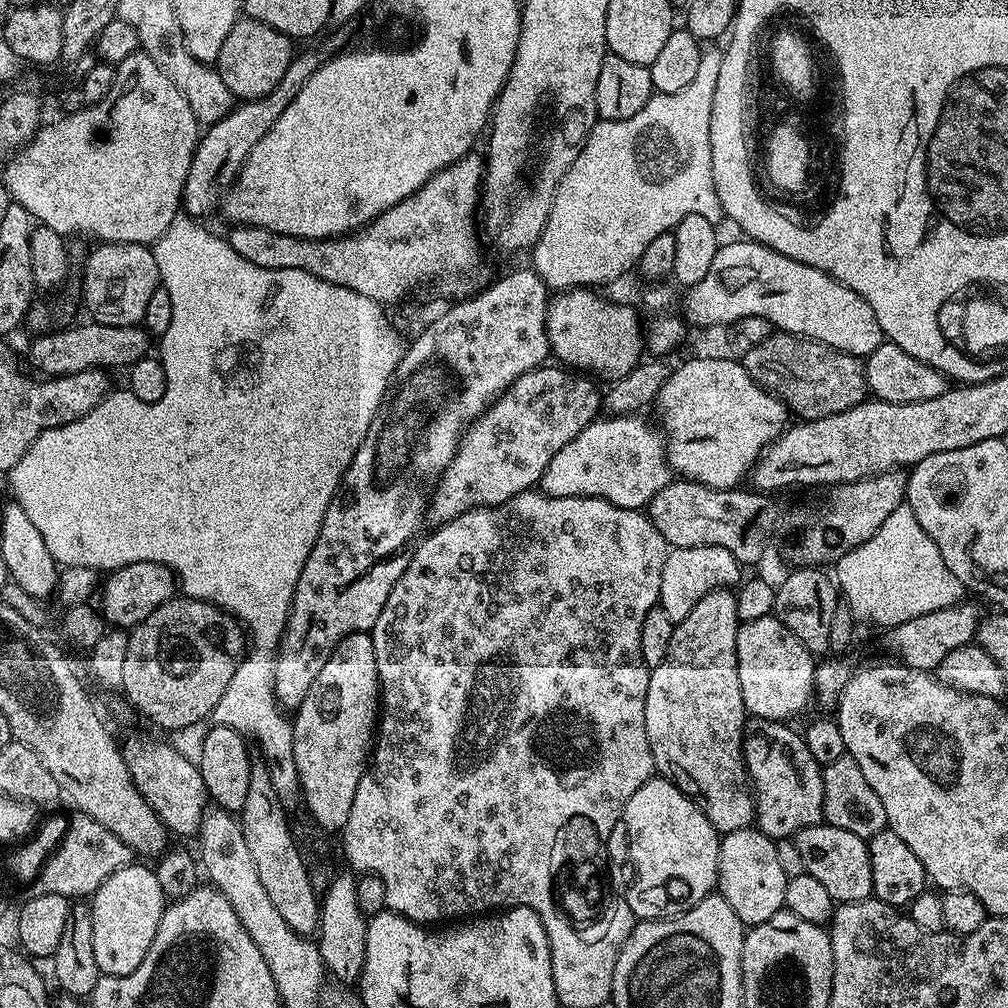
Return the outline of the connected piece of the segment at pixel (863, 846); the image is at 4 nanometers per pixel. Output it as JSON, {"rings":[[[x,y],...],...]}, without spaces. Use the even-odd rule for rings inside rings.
{"rings":[[[821,822],[811,824],[798,830],[794,837],[798,854],[802,854],[804,870],[830,893],[830,898],[837,905],[867,900],[873,895],[872,867],[868,853],[868,840],[858,834],[850,834],[850,830],[842,830],[838,826]]]}

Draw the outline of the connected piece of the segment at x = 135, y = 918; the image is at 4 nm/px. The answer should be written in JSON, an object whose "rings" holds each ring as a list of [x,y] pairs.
{"rings":[[[139,862],[127,864],[122,870],[110,874],[98,886],[90,896],[90,907],[94,922],[94,962],[98,962],[101,973],[105,976],[125,976],[138,970],[142,958],[146,958],[146,950],[150,950],[150,942],[154,942],[158,922],[166,907],[166,897],[162,886],[158,886],[155,871]]]}

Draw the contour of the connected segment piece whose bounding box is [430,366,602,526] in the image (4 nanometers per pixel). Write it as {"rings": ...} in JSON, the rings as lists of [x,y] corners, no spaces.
{"rings":[[[564,366],[548,367],[522,374],[468,425],[454,458],[438,477],[436,493],[431,493],[433,525],[450,522],[475,508],[493,508],[535,489],[550,458],[601,415],[602,392],[596,389],[595,379]]]}

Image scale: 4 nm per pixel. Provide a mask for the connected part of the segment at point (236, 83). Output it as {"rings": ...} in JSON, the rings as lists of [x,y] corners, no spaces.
{"rings":[[[241,18],[236,25],[226,34],[226,42],[222,42],[222,50],[218,50],[218,58],[214,67],[222,82],[232,91],[233,97],[241,101],[257,100],[278,82],[282,82],[282,74],[286,74],[286,66],[290,66],[294,55],[294,42],[286,34],[274,30],[257,20]]]}

